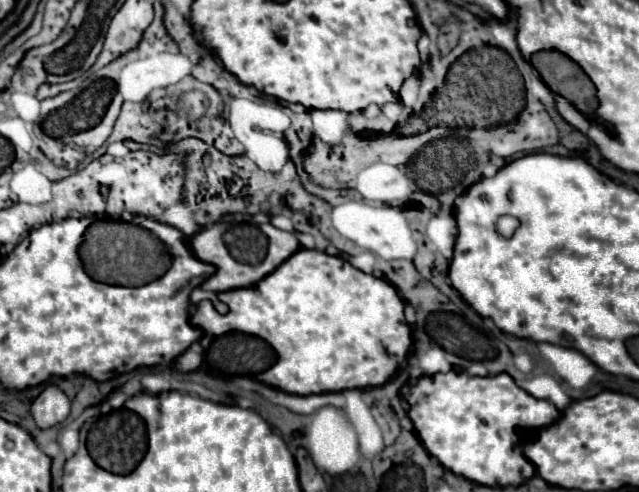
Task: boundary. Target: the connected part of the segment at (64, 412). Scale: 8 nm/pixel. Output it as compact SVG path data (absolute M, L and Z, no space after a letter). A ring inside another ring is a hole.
M48 385L32 403L32 415L40 429L62 423L70 413L70 399L56 385Z

